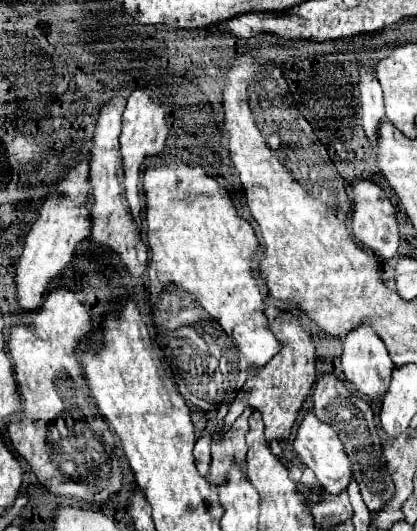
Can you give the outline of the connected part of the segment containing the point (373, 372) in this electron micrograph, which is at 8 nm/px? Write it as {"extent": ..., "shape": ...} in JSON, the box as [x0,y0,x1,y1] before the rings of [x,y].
{"extent":[342,324,392,400],"shape":[[[362,324],[362,326],[356,326],[354,330],[350,330],[346,336],[344,336],[344,352],[342,352],[342,372],[346,376],[348,382],[354,384],[354,388],[368,396],[370,400],[372,398],[382,398],[384,392],[388,390],[388,382],[390,382],[390,374],[392,374],[392,360],[388,356],[388,350],[382,342],[382,338],[376,334],[376,330],[370,326],[370,324]]]}

